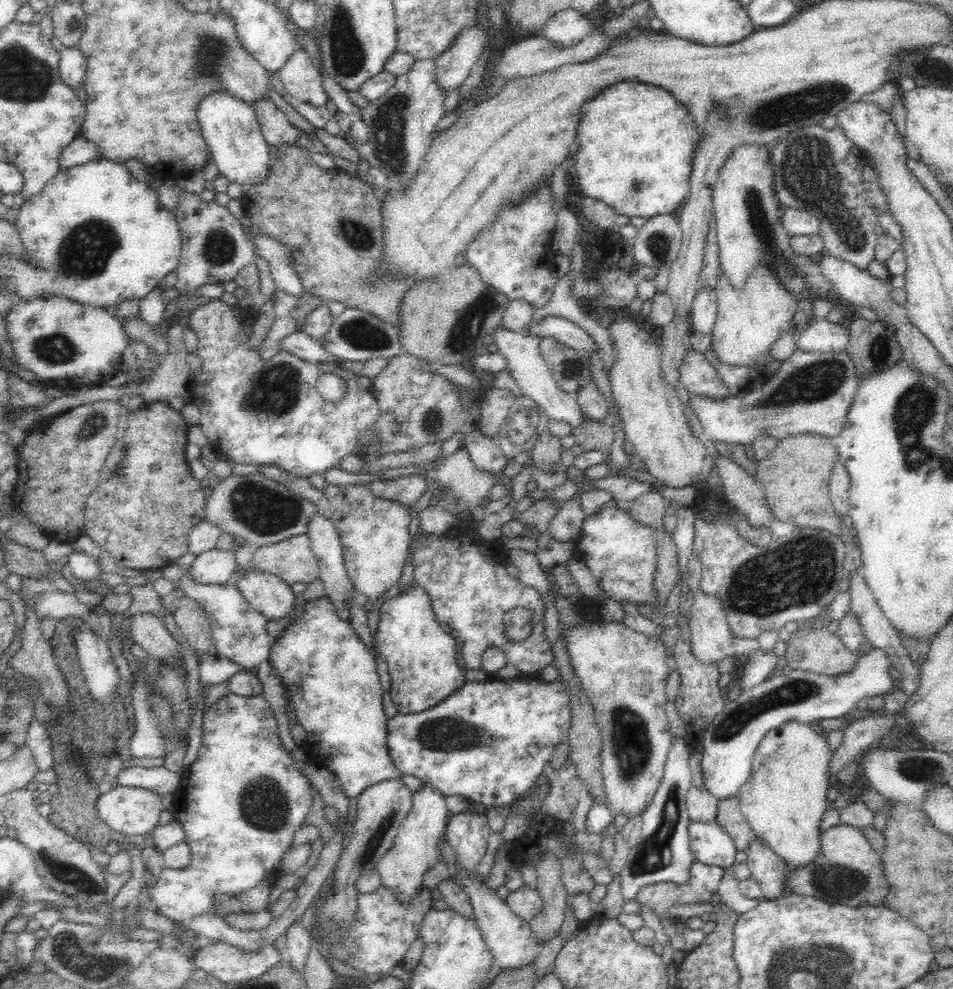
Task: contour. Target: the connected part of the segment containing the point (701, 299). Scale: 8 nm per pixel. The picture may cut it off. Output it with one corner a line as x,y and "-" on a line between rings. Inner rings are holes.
702,288
697,291
691,307
691,326
694,333
712,335
718,315
718,302
715,289

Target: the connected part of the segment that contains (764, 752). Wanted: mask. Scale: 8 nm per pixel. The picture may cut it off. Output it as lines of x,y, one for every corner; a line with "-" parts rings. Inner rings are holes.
790,720
772,728
762,738
752,762
752,774
746,784
738,790
739,806
750,824
752,835
771,848
789,868
804,868
806,864
814,862
814,858
820,854
820,826
828,806
827,790
833,784
829,782
829,765
833,752
827,737
822,735
815,725

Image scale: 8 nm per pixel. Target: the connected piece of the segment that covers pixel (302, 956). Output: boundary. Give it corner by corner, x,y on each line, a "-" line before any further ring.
302,916
296,918
288,929
286,936
284,936
284,948
286,950
286,959
289,961
290,966
296,972
303,972
304,964
310,952
310,935
309,932
301,924

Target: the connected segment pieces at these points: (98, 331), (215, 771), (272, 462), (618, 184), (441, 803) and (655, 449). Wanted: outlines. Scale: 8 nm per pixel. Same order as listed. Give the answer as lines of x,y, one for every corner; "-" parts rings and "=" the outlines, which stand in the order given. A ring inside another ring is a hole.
60,297
20,300
4,321
16,354
14,366
34,372
47,386
79,386
114,374
129,344
125,327
111,310
=
230,691
230,692
229,692
229,693
228,693
228,694
226,694
226,696
223,696
223,697
221,697
221,698
220,698
220,699
219,699
219,701
218,701
218,702
217,702
217,703
214,703
214,704
213,704
213,705
211,705
211,706
210,706
210,708
208,708
208,710
206,710
206,711
204,711
204,712
203,712
203,724
202,724
202,744
200,744
200,749
198,749
198,758
196,758
196,761
195,761
195,762
194,762
194,763
193,763
193,764
192,764
192,765
191,765
191,766
188,766
188,767
186,767
186,771
185,771
185,773
184,773
184,775
183,775
183,776
182,776
182,777
181,777
181,781
182,781
182,782
184,782
184,783
186,783
186,786
181,786
181,789
182,789
182,802
180,802
180,804
178,804
178,808
176,808
176,809
174,809
174,810
172,810
172,812
173,812
173,816
174,816
174,818
175,818
175,821
177,821
177,822
178,822
178,823
180,823
180,824
182,824
182,827
183,827
183,828
184,828
184,831
185,831
185,834
186,834
186,839
185,839
185,840
184,840
184,842
186,842
186,843
188,843
188,845
190,845
190,849
192,849
192,856
190,856
190,866
186,866
186,868
180,868
180,869
176,869
176,870
173,870
173,869
170,869
170,868
164,868
164,869
163,869
163,870
162,870
162,872
161,872
161,873
160,873
160,875
159,875
159,876
158,876
158,878
157,878
157,880
158,880
158,882
157,882
157,884
156,884
156,886
154,886
154,887
151,887
151,886
149,886
149,885
148,885
148,887
149,887
149,888
150,888
150,890
151,890
151,892
150,892
150,893
152,893
152,899
153,899
153,900
154,900
154,903
156,903
156,905
157,905
157,906
158,906
158,909
160,909
160,911
158,911
158,914
162,914
162,916
164,916
164,917
166,917
166,918
168,918
168,919
170,919
170,920
174,920
174,922
184,922
184,923
185,923
185,924
187,924
187,923
188,923
188,922
189,922
189,920
190,920
190,919
191,919
191,918
192,918
192,917
193,917
193,916
194,916
194,915
199,915
199,914
200,914
200,913
216,913
216,915
218,915
218,917
222,917
222,918
224,918
224,917
225,917
225,916
227,916
227,915
228,915
228,914
224,914
224,915
222,915
222,914
217,914
217,912
215,912
215,911
214,911
214,898
216,898
216,896
236,896
236,894
240,894
240,892
246,892
246,890
250,890
250,888
254,888
254,886
258,886
258,884
260,884
260,882
262,882
262,879
263,879
263,878
264,878
264,877
265,877
265,876
266,876
266,874
268,874
268,872
270,872
270,870
273,870
273,869
274,869
274,868
275,868
275,867
278,867
278,866
280,866
280,862
281,862
281,860
282,860
282,857
283,857
283,854
284,854
284,853
285,853
285,852
286,852
286,851
287,851
287,850
288,850
288,849
289,849
289,848
290,848
290,847
291,847
291,845
292,845
292,842
293,842
293,837
294,837
294,836
295,836
295,833
296,833
296,832
297,832
297,831
298,831
298,828
299,828
299,827
300,827
300,828
302,828
302,826
303,826
303,825
304,825
304,820
305,820
305,818
306,818
306,815
307,815
307,814
308,814
308,813
309,813
309,811
310,811
310,808
311,808
311,806
312,806
312,804
313,804
313,795
314,795
314,793
313,793
313,792
312,792
312,788
311,788
311,785
310,785
310,782
309,782
309,781
308,781
308,780
307,780
307,779
306,779
306,778
305,778
305,776
304,776
304,775
303,775
303,774
302,774
302,773
300,773
300,772
299,772
299,771
298,771
298,770
297,770
297,768
296,768
296,766
295,766
295,763
294,763
294,762
293,762
293,761
292,761
292,758
291,758
291,757
290,757
290,756
289,756
289,752
287,752
287,750
286,750
286,749
284,749
284,746
283,746
283,745
282,745
282,741
281,741
281,740
280,740
280,735
278,735
278,723
276,723
276,719
274,719
274,713
273,713
273,712
272,712
272,708
271,708
271,707
270,707
270,705
269,705
269,704
268,704
268,702
267,702
267,701
266,701
266,700
265,700
265,699
264,699
264,697
262,697
262,695
260,695
260,696
244,696
244,695
239,695
239,694
236,694
236,693
233,693
233,692
232,692
232,691
=
210,299
210,302
200,304
190,312
188,326
199,338
196,354
203,364
200,370
190,369
188,389
191,403
200,409
199,426
207,437
207,443
222,458
232,463
275,466
306,478
312,478
317,472
328,476
338,474
340,460
344,456
358,453
359,434
375,424
380,416
380,408
374,395
370,389
358,385
359,375
342,369
339,364
308,362
284,350
279,350
271,359
262,359
259,350
252,350
248,346
257,317
256,311
243,308
235,310
220,299
-
324,373
337,374
346,381
348,394
341,402
328,402
318,392
316,381
=
622,81
603,88
582,107
577,132
578,148
574,156
574,176
585,196
601,200
616,214
646,216
677,214
690,192
693,154
700,140
697,124
688,109
671,92
654,84
=
427,783
421,790
415,792
409,816
402,822
399,832
394,837
393,845
376,864
382,888
388,889
398,899
398,903
404,906
412,903
423,888
424,874
442,862
442,853
436,846
446,836
447,821
450,818
445,798
=
610,319
605,322
609,335
612,337
612,344
616,357
613,365
608,371
608,382
610,383
611,394
616,401
616,407
620,409
622,417
625,440
633,444
635,454
644,462
647,471
664,486
682,488
693,486
697,492
708,492
711,487
706,480
714,468
714,460
706,451
704,439
696,437
688,426
685,408
675,393
675,390
661,381
661,354
660,347
651,338
651,328
647,324
635,324
630,320
614,321

